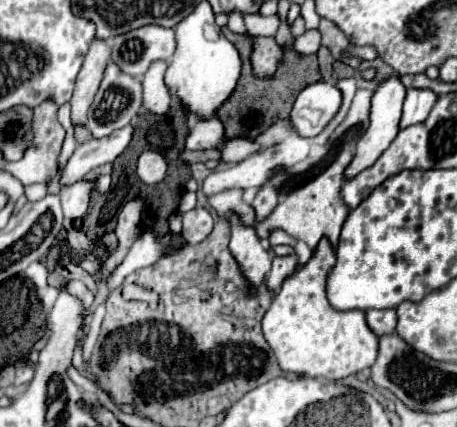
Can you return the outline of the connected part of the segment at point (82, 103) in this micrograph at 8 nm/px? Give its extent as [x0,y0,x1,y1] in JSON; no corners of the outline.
[70,39,110,125]

